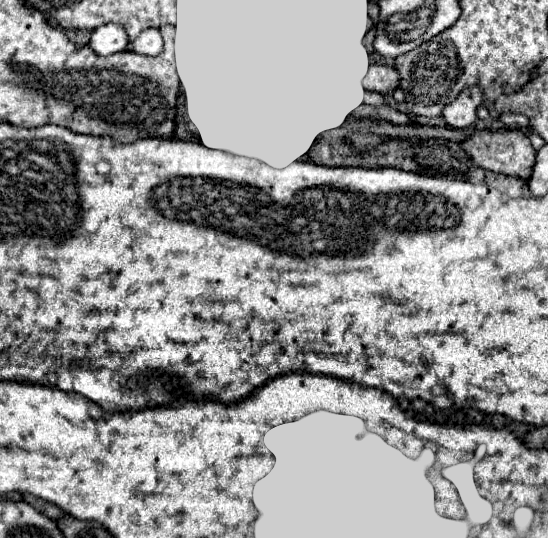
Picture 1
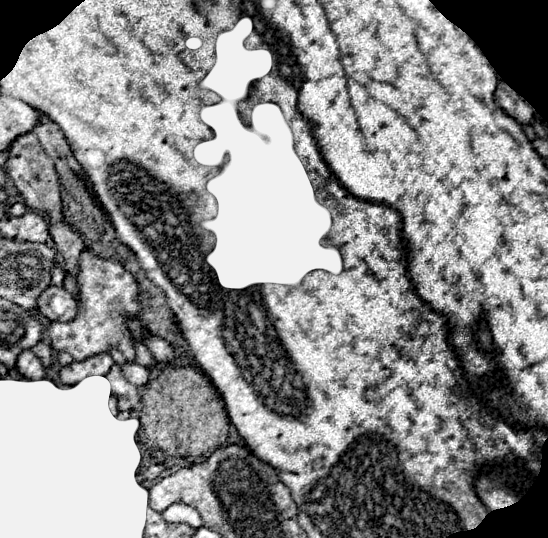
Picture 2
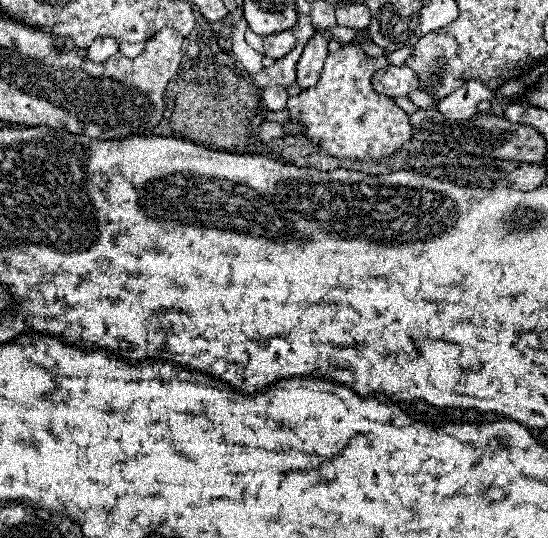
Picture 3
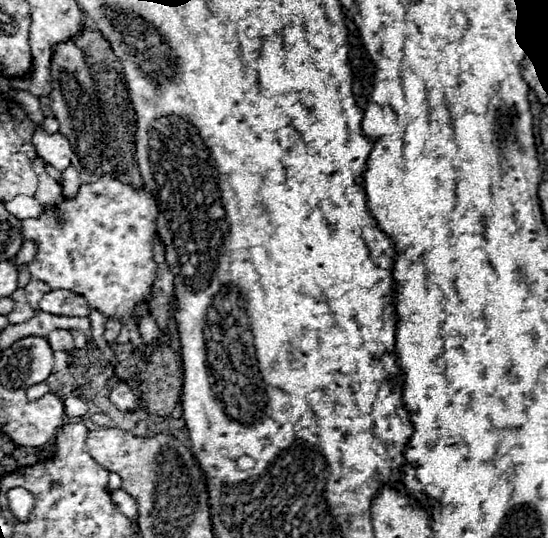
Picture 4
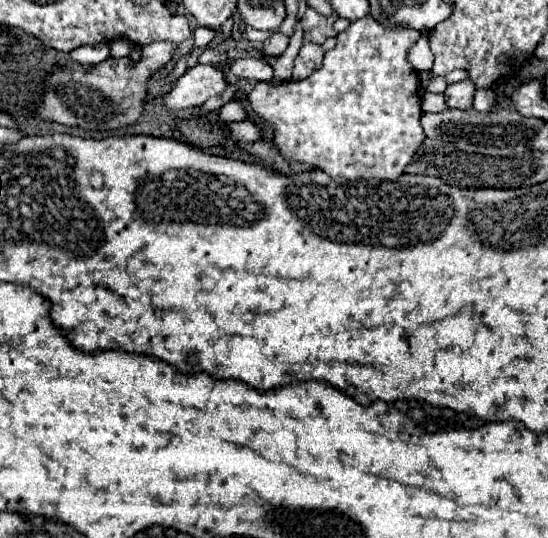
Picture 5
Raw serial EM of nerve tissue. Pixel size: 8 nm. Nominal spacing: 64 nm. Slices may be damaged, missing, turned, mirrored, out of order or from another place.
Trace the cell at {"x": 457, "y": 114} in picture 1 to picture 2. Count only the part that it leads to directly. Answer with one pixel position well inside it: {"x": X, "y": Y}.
{"x": 32, "y": 227}

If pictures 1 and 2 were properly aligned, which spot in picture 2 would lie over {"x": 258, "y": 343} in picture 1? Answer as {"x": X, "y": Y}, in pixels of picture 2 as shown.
{"x": 341, "y": 234}

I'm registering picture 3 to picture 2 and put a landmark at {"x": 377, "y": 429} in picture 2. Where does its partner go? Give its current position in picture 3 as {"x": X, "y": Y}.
{"x": 85, "y": 247}

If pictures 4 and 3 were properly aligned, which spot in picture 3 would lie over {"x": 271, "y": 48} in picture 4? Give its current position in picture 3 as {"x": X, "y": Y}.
{"x": 484, "y": 337}

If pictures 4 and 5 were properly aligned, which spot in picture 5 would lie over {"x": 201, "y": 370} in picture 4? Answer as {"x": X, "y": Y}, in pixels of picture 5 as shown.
{"x": 202, "y": 168}

